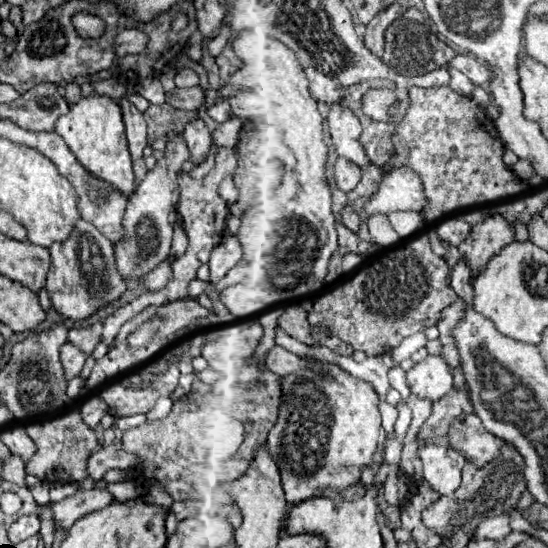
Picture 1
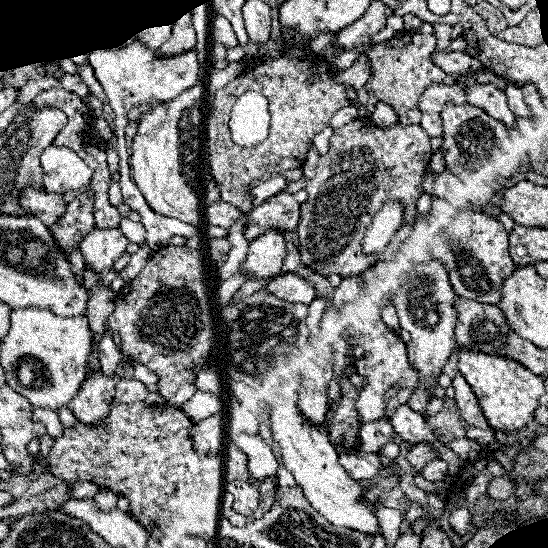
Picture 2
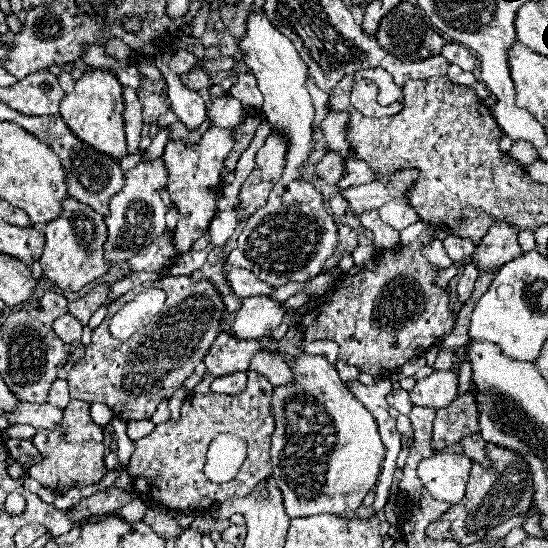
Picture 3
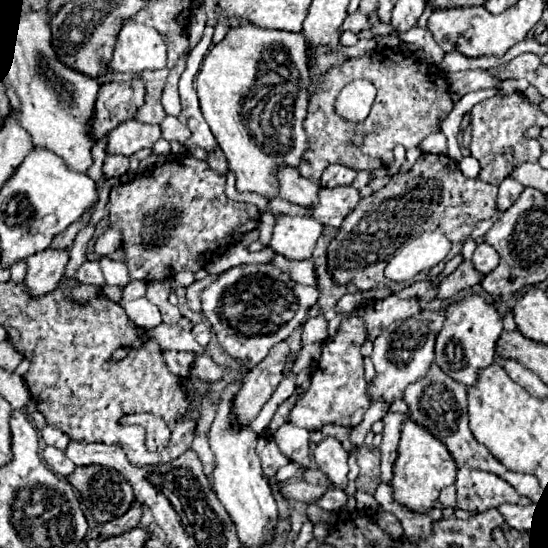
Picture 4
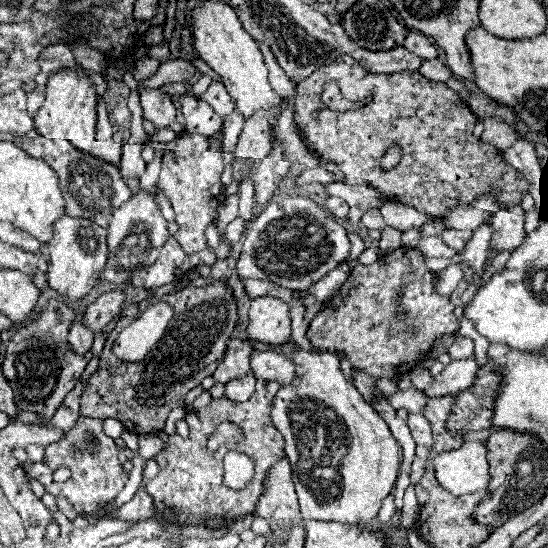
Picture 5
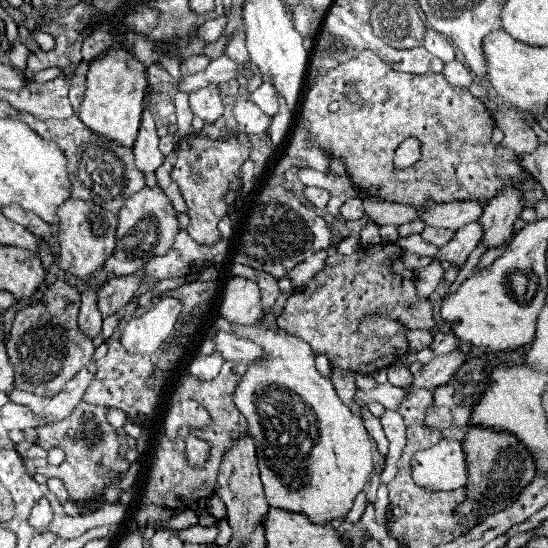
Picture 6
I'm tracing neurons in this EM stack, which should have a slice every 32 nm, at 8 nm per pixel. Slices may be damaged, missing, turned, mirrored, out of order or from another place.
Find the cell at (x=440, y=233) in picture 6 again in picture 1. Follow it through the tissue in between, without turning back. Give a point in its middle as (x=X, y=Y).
(x=454, y=231)

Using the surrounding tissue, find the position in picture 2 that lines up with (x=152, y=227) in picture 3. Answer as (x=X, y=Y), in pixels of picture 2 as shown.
(x=408, y=303)

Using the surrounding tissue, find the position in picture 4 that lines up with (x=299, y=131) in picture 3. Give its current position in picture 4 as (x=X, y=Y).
(x=226, y=411)

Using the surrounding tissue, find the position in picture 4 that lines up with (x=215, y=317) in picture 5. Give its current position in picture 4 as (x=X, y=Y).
(x=346, y=254)

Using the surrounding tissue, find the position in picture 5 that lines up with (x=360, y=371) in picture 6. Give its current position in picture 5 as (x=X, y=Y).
(x=385, y=377)

